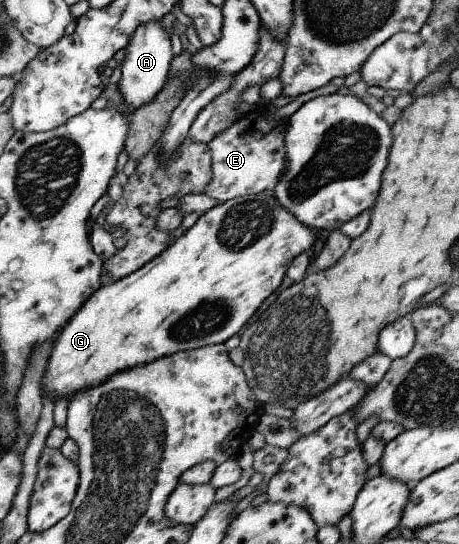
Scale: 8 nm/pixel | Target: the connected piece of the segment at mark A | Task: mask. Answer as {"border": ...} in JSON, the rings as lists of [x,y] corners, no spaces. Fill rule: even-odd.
{"border":[[[161,20],[149,21],[139,25],[126,47],[126,55],[120,63],[122,69],[121,79],[118,84],[124,106],[131,111],[151,103],[155,95],[165,87],[167,75],[173,61],[173,45],[169,33],[163,29]]]}

